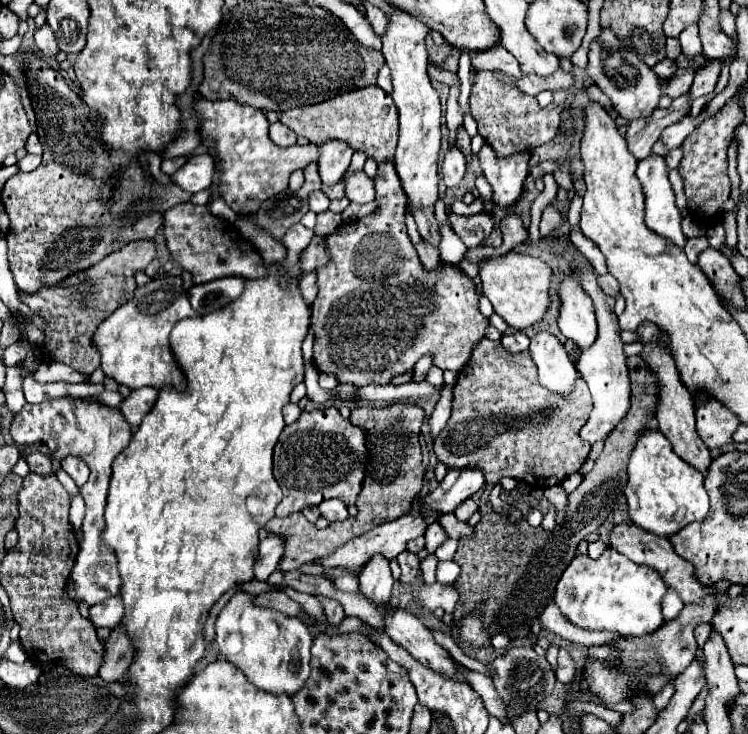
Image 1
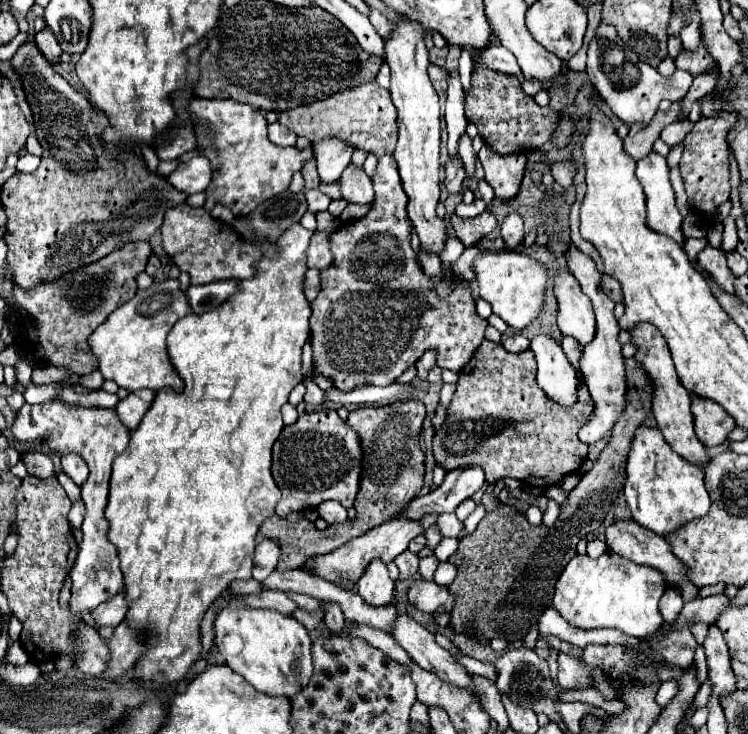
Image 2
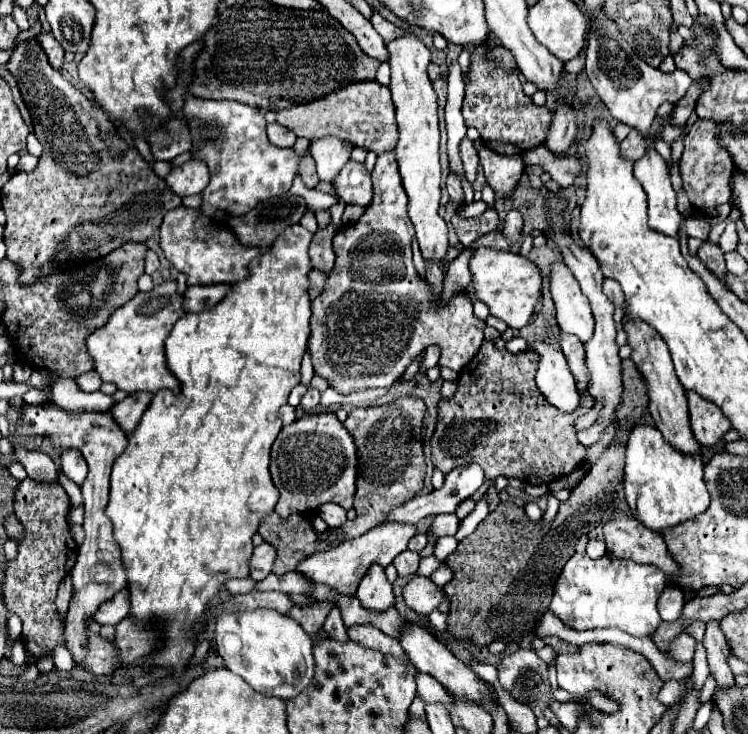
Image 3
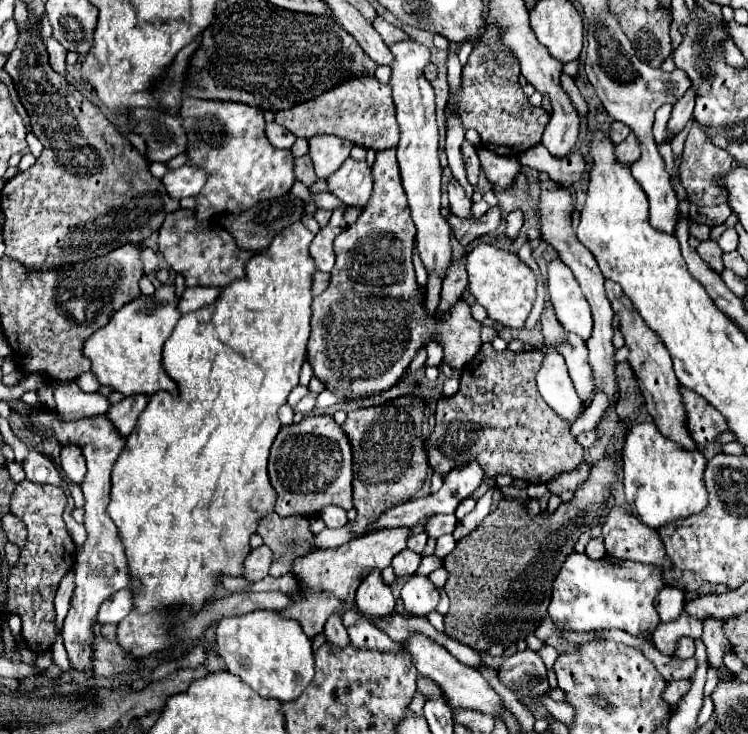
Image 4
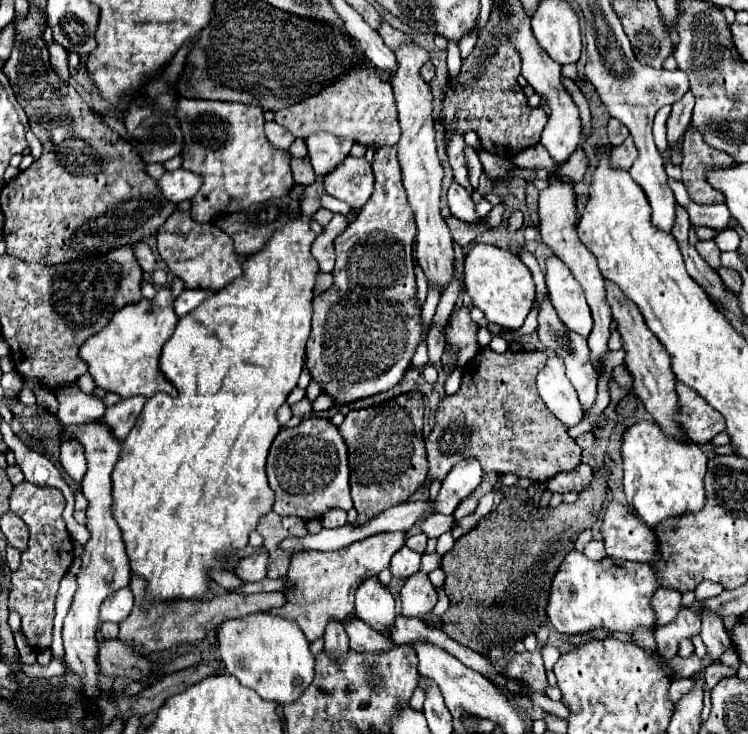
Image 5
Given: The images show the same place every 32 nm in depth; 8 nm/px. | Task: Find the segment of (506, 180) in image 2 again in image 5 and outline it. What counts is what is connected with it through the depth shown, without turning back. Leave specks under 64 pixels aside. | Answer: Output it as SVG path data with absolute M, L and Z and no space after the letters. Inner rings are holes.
M480 150L478 156L480 156L480 162L482 162L482 166L484 166L484 172L486 172L492 180L502 178L506 172L510 172L510 170L514 168L514 164L510 164L510 160L498 158L498 156L490 154L490 152Z

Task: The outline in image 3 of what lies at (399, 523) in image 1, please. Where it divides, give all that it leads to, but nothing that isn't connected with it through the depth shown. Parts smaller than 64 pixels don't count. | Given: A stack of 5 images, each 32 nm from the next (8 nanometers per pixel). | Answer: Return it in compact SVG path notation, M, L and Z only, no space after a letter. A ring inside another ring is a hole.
M382 524L382 526L368 530L366 534L358 536L358 538L342 542L338 548L330 548L326 552L316 552L316 554L306 556L304 560L298 562L296 572L300 572L304 578L308 578L314 584L326 584L326 586L334 588L338 594L354 596L354 592L356 592L362 576L368 572L368 568L372 564L380 564L382 568L392 564L394 556L398 556L402 550L406 550L408 540L414 534L416 534L416 526L412 526L412 524Z

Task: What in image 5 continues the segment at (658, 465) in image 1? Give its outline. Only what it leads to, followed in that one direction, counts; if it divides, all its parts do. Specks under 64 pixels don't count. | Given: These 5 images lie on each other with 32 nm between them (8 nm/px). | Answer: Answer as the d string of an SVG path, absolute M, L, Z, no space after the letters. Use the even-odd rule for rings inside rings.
M636 422L626 428L622 436L622 460L624 494L644 524L656 526L670 516L702 510L702 504L706 502L702 480L708 458L698 448L698 444L686 444L664 434L656 422Z

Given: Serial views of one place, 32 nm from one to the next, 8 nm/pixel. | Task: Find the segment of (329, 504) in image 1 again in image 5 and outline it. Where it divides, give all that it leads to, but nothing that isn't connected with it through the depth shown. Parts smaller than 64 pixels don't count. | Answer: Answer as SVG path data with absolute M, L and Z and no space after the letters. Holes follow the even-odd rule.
M342 510L328 512L328 514L322 518L322 526L324 526L324 528L342 528L344 524L346 524L346 512L342 512Z

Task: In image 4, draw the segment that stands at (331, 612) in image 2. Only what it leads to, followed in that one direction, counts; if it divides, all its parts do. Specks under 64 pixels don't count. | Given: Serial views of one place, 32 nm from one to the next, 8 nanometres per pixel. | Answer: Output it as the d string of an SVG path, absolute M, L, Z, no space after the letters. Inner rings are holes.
M330 616L326 628L324 628L324 636L326 636L326 642L330 646L338 646L338 648L346 648L350 642L348 642L348 636L346 636L346 628L342 626L342 620L340 616Z

